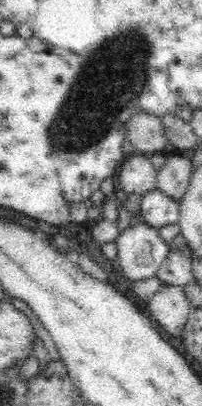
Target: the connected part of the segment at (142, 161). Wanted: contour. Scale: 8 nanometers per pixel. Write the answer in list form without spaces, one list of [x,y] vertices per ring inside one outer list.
[[[136,152],[133,156],[125,156],[119,166],[118,179],[129,197],[137,198],[144,192],[157,189],[157,173],[147,156]]]

